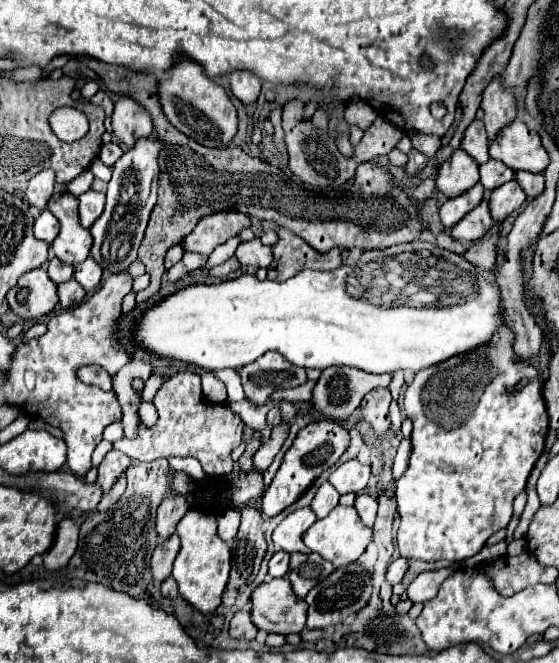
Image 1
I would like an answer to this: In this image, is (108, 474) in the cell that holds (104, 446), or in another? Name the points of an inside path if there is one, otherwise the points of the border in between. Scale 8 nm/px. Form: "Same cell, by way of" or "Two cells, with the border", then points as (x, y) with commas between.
Two cells, with the border (98, 469), (105, 455), (113, 449)

